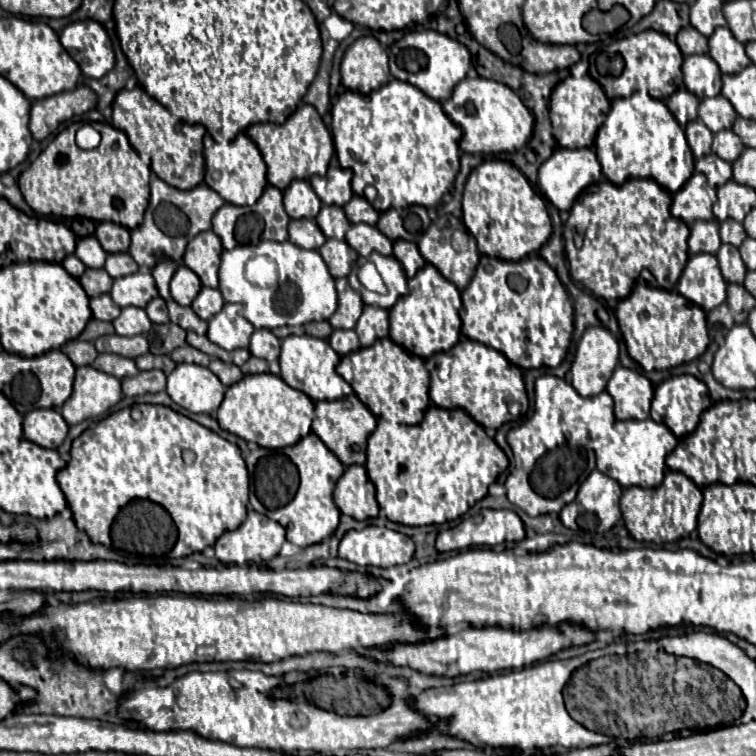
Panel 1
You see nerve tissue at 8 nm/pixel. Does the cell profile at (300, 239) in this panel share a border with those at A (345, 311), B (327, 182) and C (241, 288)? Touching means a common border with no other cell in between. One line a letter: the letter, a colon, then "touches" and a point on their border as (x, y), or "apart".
A: apart
B: apart
C: touches (301, 247)

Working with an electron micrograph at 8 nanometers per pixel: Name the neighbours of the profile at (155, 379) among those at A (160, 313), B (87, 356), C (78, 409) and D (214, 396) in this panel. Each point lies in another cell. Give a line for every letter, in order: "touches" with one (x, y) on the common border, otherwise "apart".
A: apart
B: apart
C: touches (121, 389)
D: touches (166, 382)

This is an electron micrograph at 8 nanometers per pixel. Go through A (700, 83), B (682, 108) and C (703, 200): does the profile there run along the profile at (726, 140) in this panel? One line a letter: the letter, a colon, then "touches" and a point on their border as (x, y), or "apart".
A: apart
B: apart
C: apart

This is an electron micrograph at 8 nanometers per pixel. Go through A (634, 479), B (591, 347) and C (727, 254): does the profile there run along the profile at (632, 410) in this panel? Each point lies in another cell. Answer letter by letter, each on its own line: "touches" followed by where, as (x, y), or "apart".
A: touches (632, 419)
B: touches (610, 377)
C: apart

